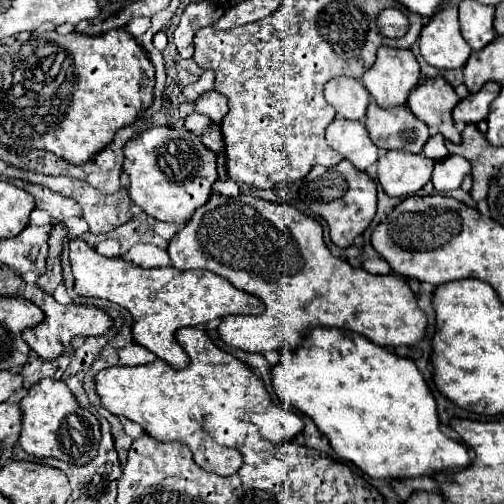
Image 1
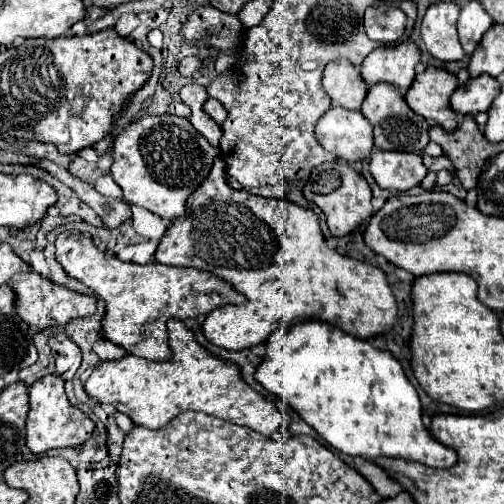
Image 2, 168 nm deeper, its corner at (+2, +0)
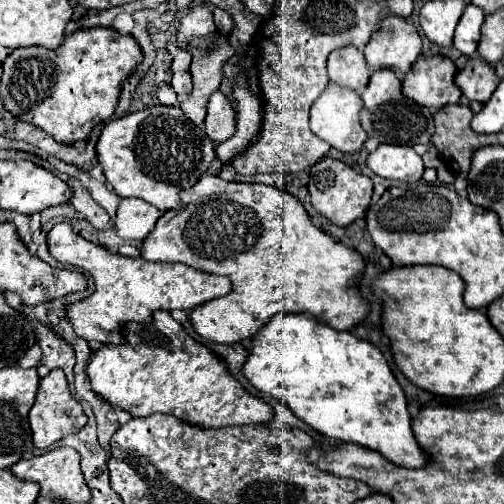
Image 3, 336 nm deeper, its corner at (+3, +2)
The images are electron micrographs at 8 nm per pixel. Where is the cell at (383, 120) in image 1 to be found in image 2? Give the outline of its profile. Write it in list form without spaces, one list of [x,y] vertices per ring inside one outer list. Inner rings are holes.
[[[381,82],[379,86],[371,86],[367,90],[367,96],[363,100],[361,106],[361,114],[371,122],[373,126],[373,136],[375,136],[375,150],[405,150],[405,152],[421,152],[427,144],[429,144],[429,136],[427,136],[427,122],[423,116],[415,114],[401,90],[397,90],[397,86],[389,86],[385,82]]]

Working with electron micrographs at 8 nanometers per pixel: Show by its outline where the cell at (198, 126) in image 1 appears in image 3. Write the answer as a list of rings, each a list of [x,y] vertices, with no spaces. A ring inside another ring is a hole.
[[[158,84],[156,86],[156,98],[160,100],[160,104],[168,104],[168,106],[178,106],[178,96],[174,92],[174,88],[170,84]]]

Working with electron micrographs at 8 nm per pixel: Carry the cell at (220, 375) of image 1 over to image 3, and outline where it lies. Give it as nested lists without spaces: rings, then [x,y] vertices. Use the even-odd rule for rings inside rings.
[[[166,310],[152,314],[152,324],[128,322],[124,324],[124,344],[104,344],[100,346],[86,368],[92,390],[108,400],[112,406],[130,412],[132,416],[150,416],[154,412],[172,414],[186,424],[200,428],[224,428],[238,424],[268,424],[274,418],[272,408],[252,394],[248,394],[236,378],[228,372],[226,364],[210,352],[204,344],[190,338],[184,328]]]

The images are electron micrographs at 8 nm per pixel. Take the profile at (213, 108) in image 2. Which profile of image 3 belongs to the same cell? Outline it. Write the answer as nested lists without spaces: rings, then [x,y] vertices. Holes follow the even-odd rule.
[[[216,90],[210,96],[210,104],[208,104],[208,114],[206,114],[206,134],[214,140],[214,142],[224,142],[234,134],[236,128],[236,112],[232,108],[232,102],[228,100],[228,96],[220,90]]]

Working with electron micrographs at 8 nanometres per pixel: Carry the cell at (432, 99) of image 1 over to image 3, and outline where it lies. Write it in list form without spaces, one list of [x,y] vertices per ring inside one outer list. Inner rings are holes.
[[[432,56],[418,58],[410,72],[402,80],[402,92],[410,100],[426,108],[442,108],[446,104],[456,104],[462,92],[454,84],[458,68],[450,58]]]

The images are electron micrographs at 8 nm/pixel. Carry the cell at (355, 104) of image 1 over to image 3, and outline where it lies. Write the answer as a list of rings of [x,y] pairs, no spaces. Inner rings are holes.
[[[354,46],[334,50],[328,56],[328,76],[332,82],[336,82],[344,88],[362,92],[370,78],[370,70],[366,66],[364,52]]]

